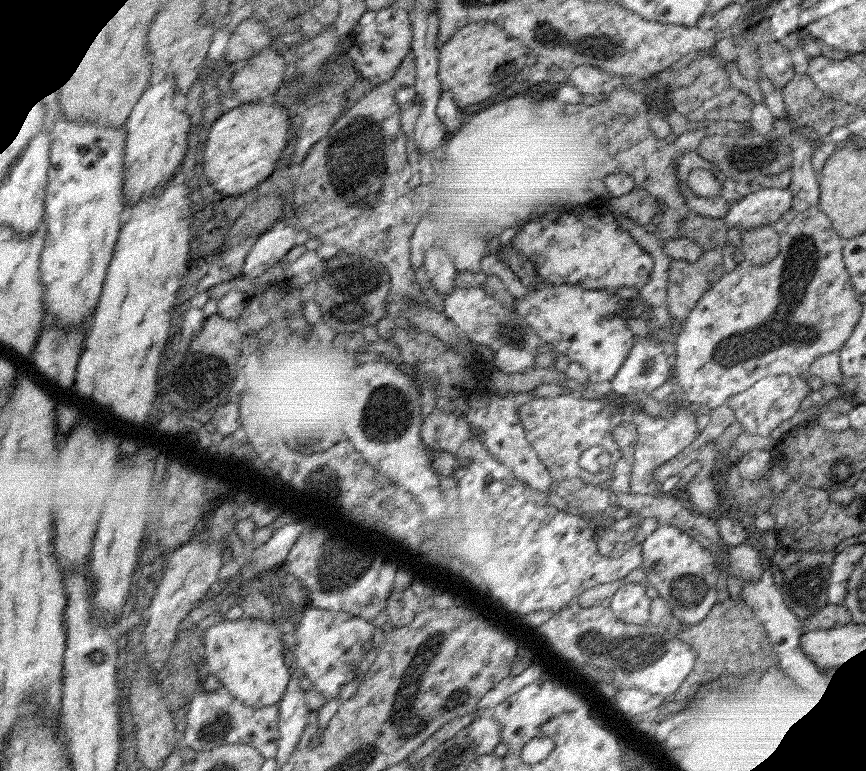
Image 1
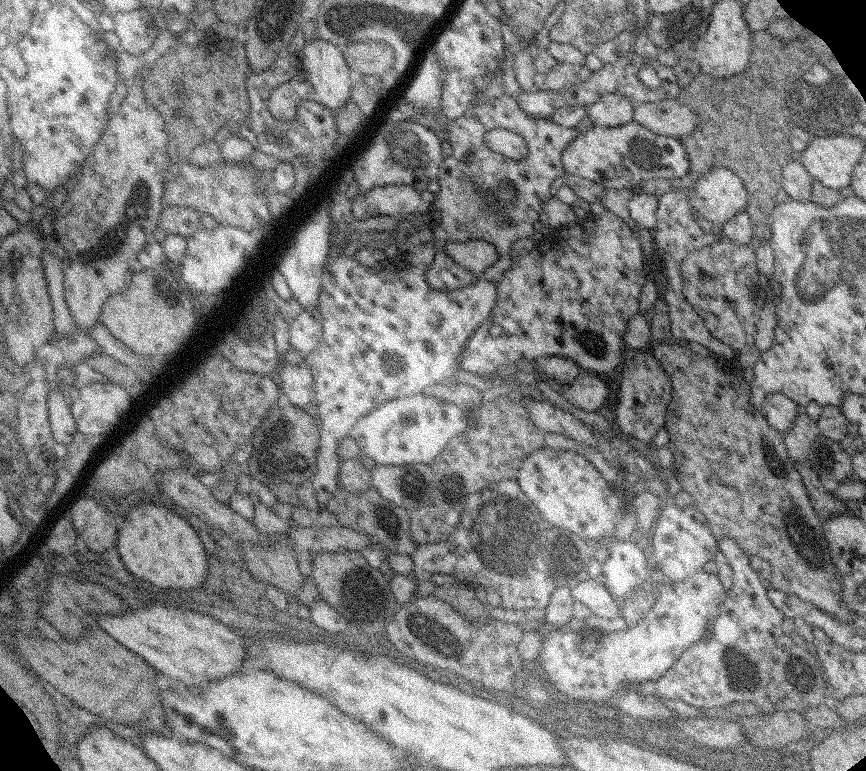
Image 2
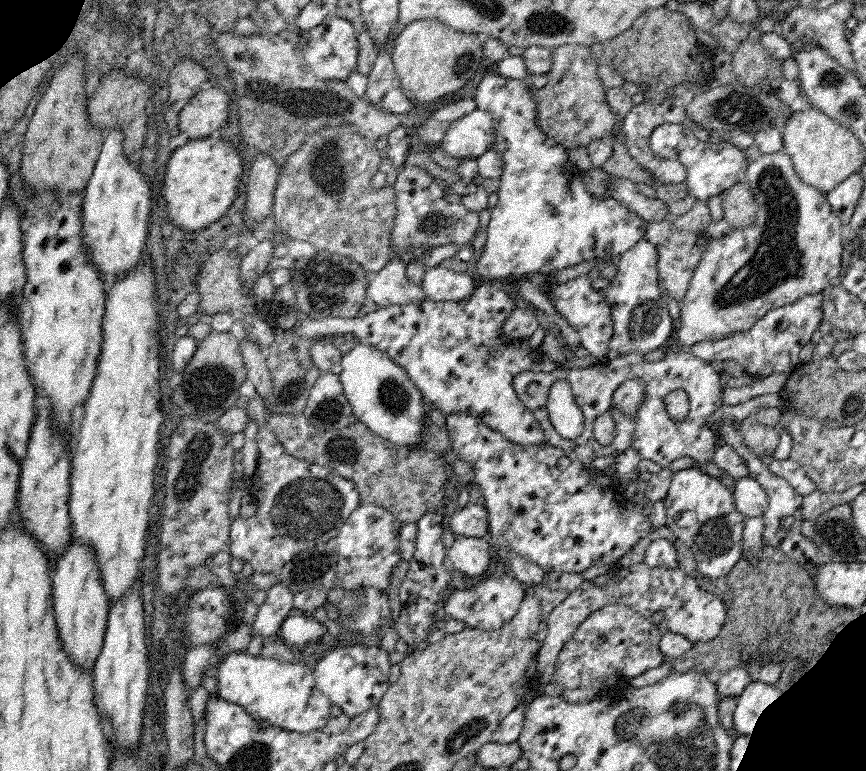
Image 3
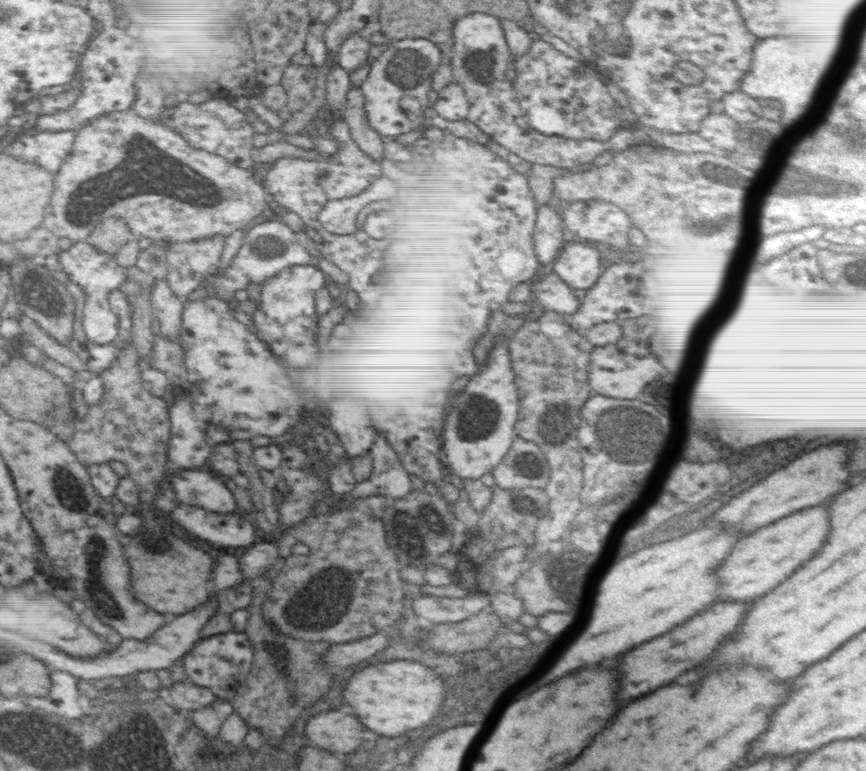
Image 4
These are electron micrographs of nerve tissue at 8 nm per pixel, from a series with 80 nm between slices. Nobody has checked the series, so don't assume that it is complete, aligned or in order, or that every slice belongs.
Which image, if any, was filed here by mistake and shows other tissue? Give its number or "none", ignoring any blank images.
none

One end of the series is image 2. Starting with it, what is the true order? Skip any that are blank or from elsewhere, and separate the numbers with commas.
2, 3, 4, 1

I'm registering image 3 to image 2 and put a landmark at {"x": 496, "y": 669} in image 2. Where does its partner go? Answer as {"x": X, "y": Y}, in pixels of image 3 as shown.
{"x": 176, "y": 535}

